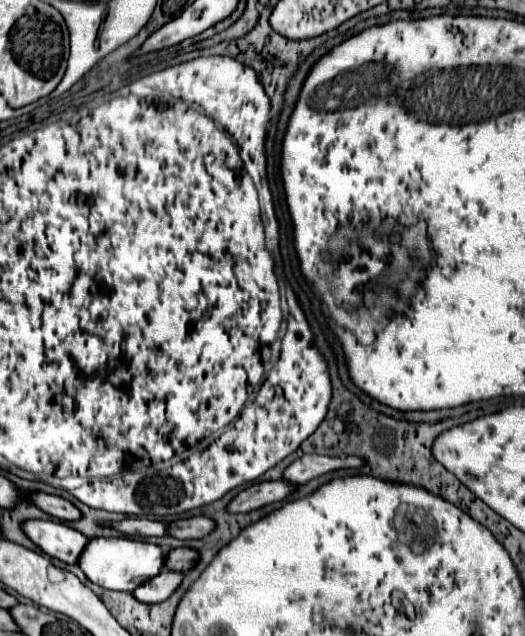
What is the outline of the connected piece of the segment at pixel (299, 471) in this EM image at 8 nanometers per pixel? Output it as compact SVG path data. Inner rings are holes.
M303 455L301 459L293 461L287 469L285 469L285 477L287 481L297 481L297 485L307 483L315 477L321 477L325 473L331 471L339 471L339 469L359 469L363 467L367 461L361 457L325 457L325 455Z

